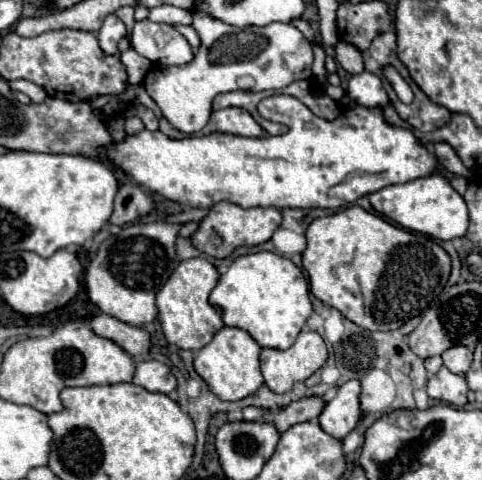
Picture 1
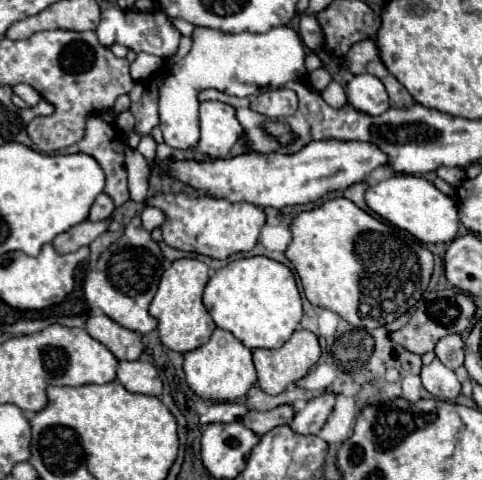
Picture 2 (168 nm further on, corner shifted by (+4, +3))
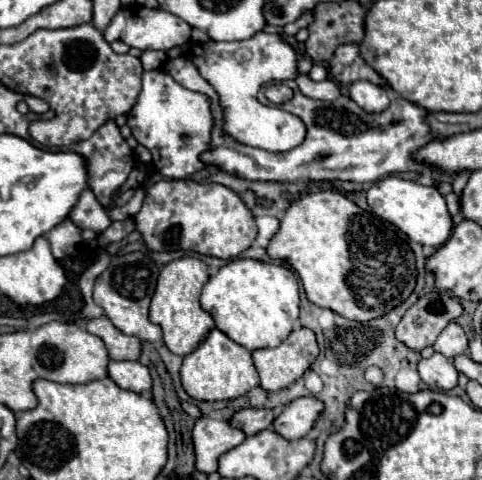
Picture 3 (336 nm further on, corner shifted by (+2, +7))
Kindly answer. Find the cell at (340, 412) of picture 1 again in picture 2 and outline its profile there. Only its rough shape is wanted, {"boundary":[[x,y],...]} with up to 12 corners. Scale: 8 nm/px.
{"boundary":[[325,392],[295,414],[291,428],[317,434],[335,408],[337,394]]}

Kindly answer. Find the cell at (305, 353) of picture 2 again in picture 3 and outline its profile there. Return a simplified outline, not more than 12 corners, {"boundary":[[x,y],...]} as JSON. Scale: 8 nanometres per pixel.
{"boundary":[[313,330],[253,352],[259,386],[287,388],[319,356]]}

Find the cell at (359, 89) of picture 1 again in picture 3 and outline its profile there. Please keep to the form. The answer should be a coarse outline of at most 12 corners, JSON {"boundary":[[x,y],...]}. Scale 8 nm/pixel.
{"boundary":[[367,80],[351,84],[349,96],[367,112],[389,106],[385,88]]}

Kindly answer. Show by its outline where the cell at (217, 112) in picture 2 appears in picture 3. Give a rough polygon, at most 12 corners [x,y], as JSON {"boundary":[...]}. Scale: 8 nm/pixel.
{"boundary":[[163,70],[143,72],[127,116],[153,168],[187,178],[205,168],[209,98]]}

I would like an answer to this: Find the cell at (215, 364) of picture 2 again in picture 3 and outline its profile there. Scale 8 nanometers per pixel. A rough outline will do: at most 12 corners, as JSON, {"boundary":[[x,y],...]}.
{"boundary":[[221,330],[183,358],[193,400],[235,400],[259,384],[251,352]]}

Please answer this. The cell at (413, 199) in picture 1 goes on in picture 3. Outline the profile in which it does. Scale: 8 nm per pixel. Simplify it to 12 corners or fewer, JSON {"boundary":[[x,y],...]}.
{"boundary":[[377,180],[367,204],[413,242],[439,248],[453,222],[433,186]]}

